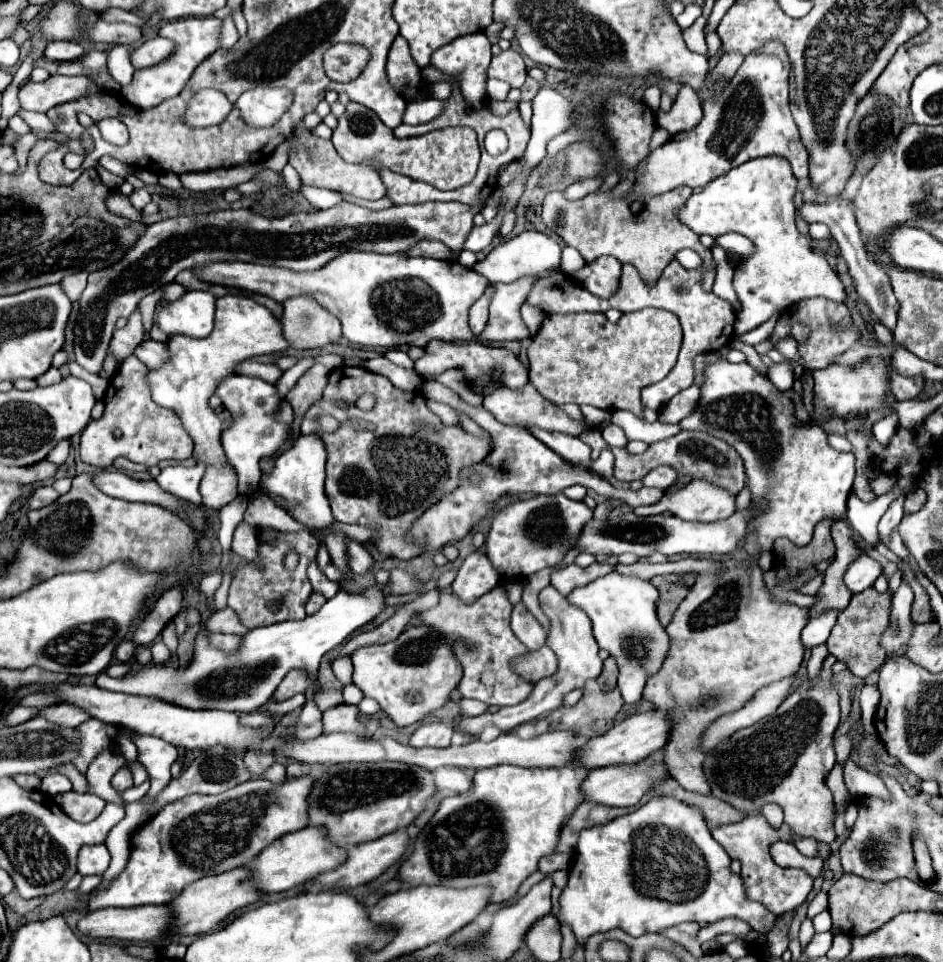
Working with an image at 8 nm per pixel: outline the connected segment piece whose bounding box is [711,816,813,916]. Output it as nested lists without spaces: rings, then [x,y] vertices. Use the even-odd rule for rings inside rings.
[[[755,816],[755,818],[745,818],[741,822],[735,824],[725,824],[715,828],[711,834],[713,838],[725,848],[725,852],[733,858],[741,862],[741,876],[743,876],[743,886],[745,886],[745,894],[747,898],[761,902],[763,906],[767,906],[769,912],[773,914],[783,914],[787,910],[799,908],[805,900],[807,894],[813,888],[813,880],[811,876],[801,870],[801,868],[781,868],[773,862],[771,858],[771,844],[779,841],[779,838],[785,837],[785,841],[791,839],[790,829],[786,825],[782,825],[780,831],[771,828],[769,822],[763,816]]]

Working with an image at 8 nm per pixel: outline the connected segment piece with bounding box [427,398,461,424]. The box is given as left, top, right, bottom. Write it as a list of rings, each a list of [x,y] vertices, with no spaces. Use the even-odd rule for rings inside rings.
[[[427,398],[427,404],[431,406],[431,410],[433,410],[445,424],[461,424],[461,422],[459,422],[459,414],[457,414],[453,408],[449,408],[449,406],[441,404],[441,402],[435,402],[435,400],[431,400],[431,398]]]

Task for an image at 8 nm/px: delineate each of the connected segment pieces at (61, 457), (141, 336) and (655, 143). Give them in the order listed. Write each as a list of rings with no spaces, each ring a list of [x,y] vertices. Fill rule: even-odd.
[[[67,438],[61,440],[61,442],[49,452],[46,459],[57,464],[57,466],[65,464],[65,460],[67,460],[67,456],[69,456],[69,446],[71,446],[71,440],[67,440]]]
[[[137,310],[129,318],[129,324],[123,330],[113,332],[109,352],[115,356],[117,364],[123,364],[125,358],[131,356],[135,352],[135,348],[139,346],[139,342],[143,342],[143,340],[145,340],[145,328],[143,328],[143,322],[141,322],[141,312]]]
[[[657,128],[655,130],[655,134],[653,134],[653,138],[651,138],[651,144],[649,144],[649,152],[653,152],[655,148],[659,148],[659,146],[663,146],[667,140],[671,138],[671,134],[667,132],[667,130],[663,130],[663,128]]]

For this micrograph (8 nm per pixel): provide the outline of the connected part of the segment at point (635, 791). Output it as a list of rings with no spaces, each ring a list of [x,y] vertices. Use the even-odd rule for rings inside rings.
[[[649,756],[641,762],[635,764],[611,764],[611,766],[603,766],[603,768],[593,768],[589,772],[589,778],[585,778],[583,782],[583,794],[585,800],[593,800],[599,804],[607,804],[607,806],[635,806],[639,804],[639,800],[657,784],[661,784],[665,778],[669,778],[669,770],[667,764],[665,768],[655,766],[649,762]]]

